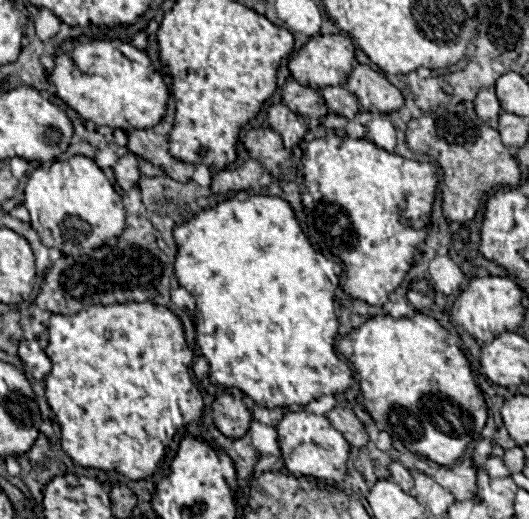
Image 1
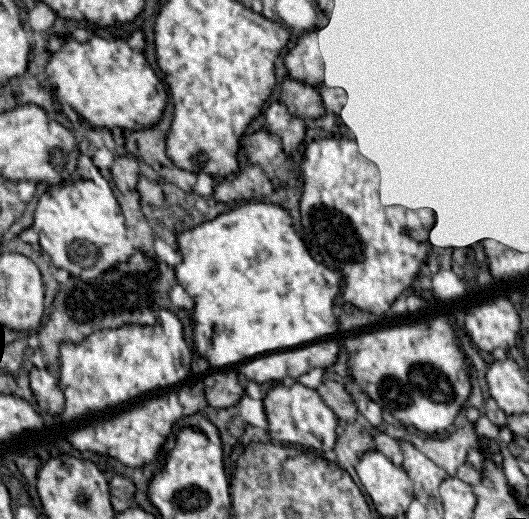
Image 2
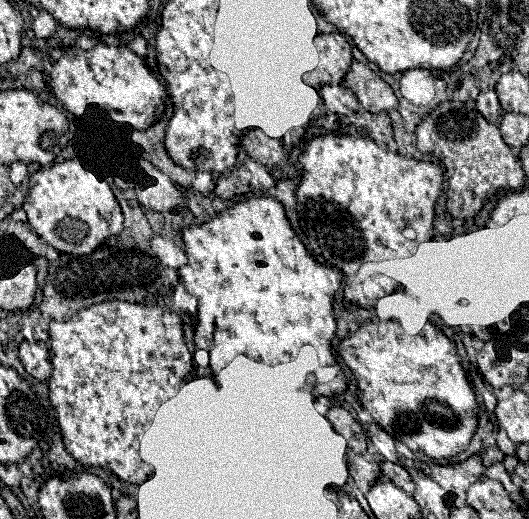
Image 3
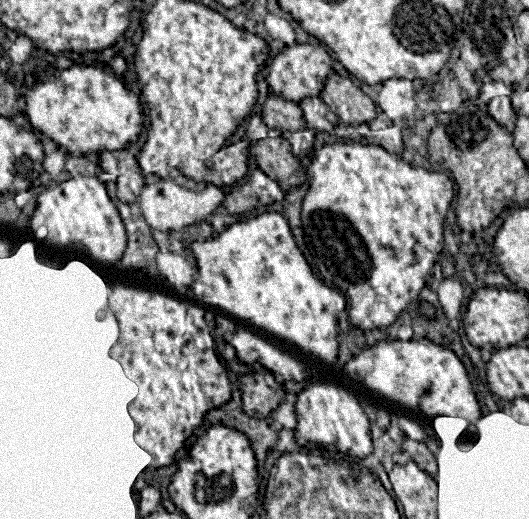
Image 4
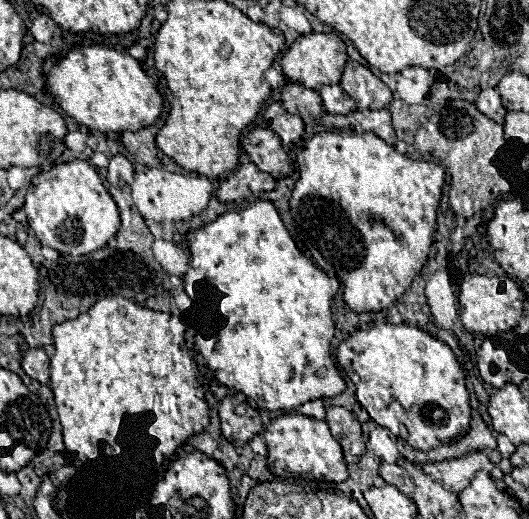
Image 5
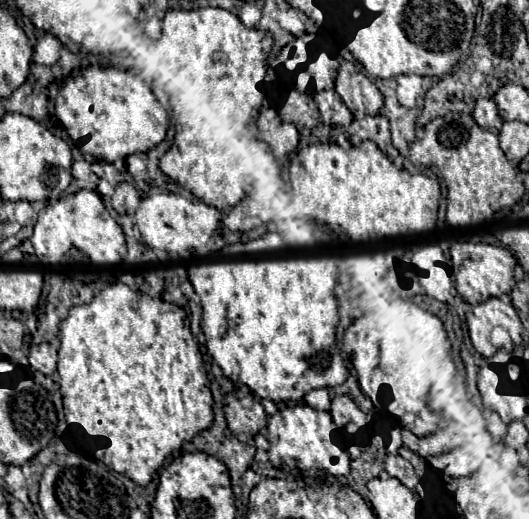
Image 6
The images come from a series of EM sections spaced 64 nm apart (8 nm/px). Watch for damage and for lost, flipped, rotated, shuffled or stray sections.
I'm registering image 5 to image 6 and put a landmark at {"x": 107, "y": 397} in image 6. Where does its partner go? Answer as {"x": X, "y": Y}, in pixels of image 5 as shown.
{"x": 103, "y": 405}

